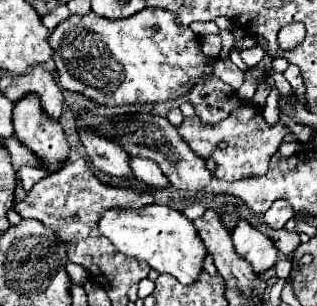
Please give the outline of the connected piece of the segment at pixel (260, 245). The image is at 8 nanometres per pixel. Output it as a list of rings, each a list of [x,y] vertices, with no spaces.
[[[245,219],[239,221],[231,237],[235,243],[235,251],[251,263],[255,273],[263,273],[277,263],[279,251],[273,245],[273,241],[267,235],[263,235],[259,229],[251,227]]]

